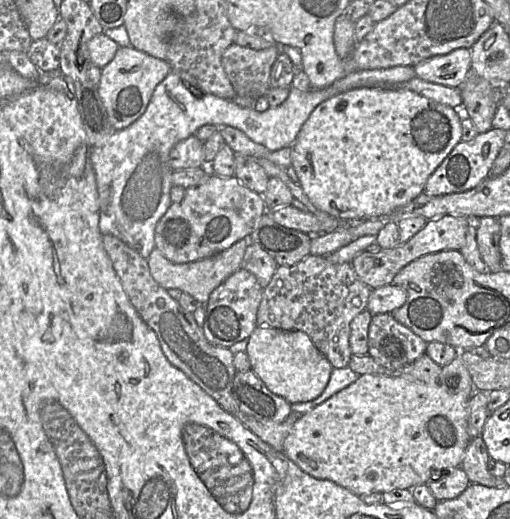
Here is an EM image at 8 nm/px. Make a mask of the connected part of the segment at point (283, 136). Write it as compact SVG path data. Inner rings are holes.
M396 66L386 69L356 70L335 81L332 85L307 92L289 87L287 99L276 107L269 107L264 112L255 108L244 108L232 100L227 100L213 94L196 96L188 90L185 83L172 71L155 87L145 112L131 125L115 130L110 138L102 145L92 147L90 160L96 176L99 197L99 230L102 235L113 235L130 248L147 259L155 248L155 228L158 221L165 214L171 202L170 189L173 186L171 175L173 170L169 165L169 154L180 141L195 135L203 125L212 124L218 127L231 126L241 130L252 141L262 144L270 151L291 147L296 137L312 111L323 101L345 91L361 87L392 87L405 83L416 77L412 66Z

